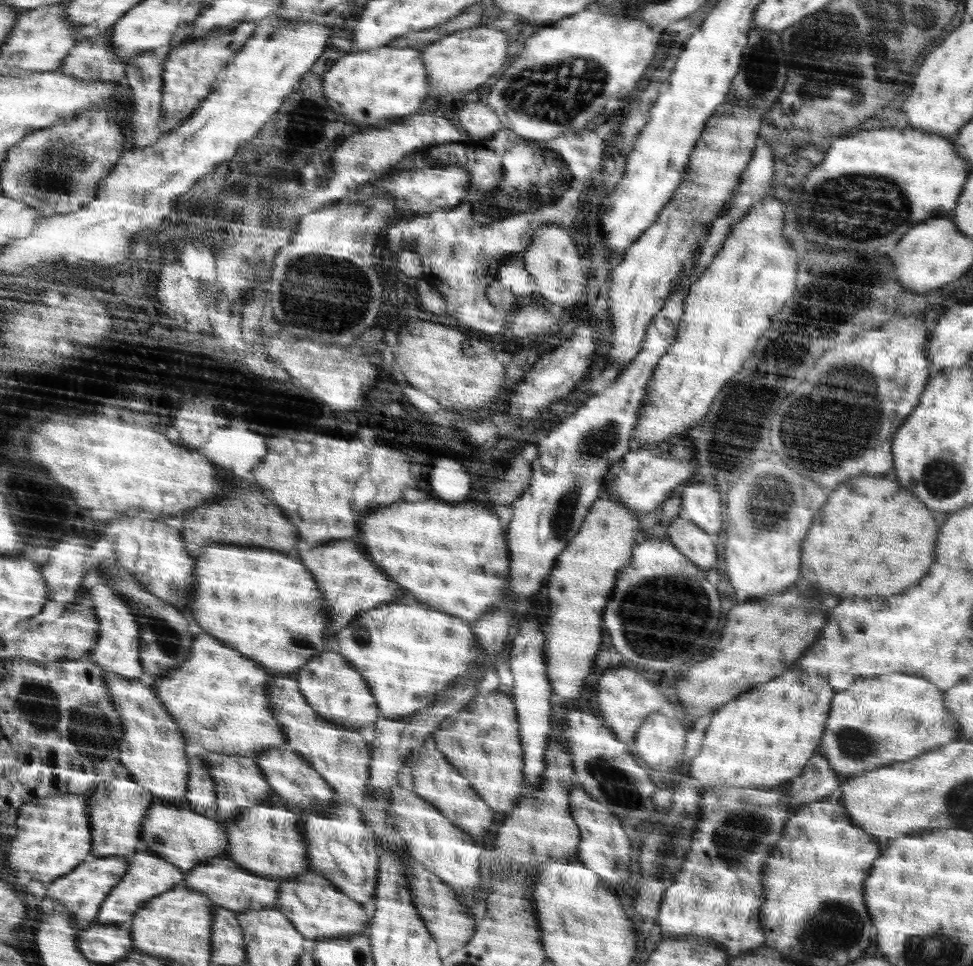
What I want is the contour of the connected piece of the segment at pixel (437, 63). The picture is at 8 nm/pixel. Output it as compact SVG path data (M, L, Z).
M478 26L464 32L458 32L454 36L446 36L446 40L438 40L438 44L432 44L426 48L426 68L428 70L429 95L434 97L448 96L452 92L468 94L476 90L486 78L490 78L498 68L502 68L508 62L506 52L506 36L496 30L494 26Z

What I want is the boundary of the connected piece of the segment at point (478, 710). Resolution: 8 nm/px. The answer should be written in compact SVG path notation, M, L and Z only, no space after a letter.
M502 688L487 696L478 696L470 704L472 706L468 706L454 723L433 734L434 742L445 759L472 782L472 788L480 794L481 800L496 814L506 815L508 810L516 808L525 782L524 747L516 705L508 694L502 694Z

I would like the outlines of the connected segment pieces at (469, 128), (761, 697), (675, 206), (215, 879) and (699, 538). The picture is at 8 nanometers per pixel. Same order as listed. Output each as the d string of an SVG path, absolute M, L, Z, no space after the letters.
M476 102L466 104L462 110L458 110L458 124L465 130L467 139L473 140L492 136L494 132L502 130L498 116Z
M797 667L796 669L792 668L783 672L780 676L773 678L768 682L752 687L748 692L744 693L739 698L726 703L726 706L721 706L712 714L708 720L709 724L702 739L700 752L690 760L688 776L698 781L703 790L716 788L716 786L728 786L728 788L770 789L774 786L786 784L788 780L794 779L794 777L799 777L806 767L806 764L808 764L810 758L812 758L812 756L817 752L818 748L816 748L816 746L821 742L821 736L824 735L829 718L829 712L831 710L830 704L832 704L832 696L835 696L836 694L832 688L832 684L829 684L829 681L825 679L825 676L813 676L812 678L806 679L802 677L801 679L801 675L799 670L797 670Z
M728 101L714 111L692 152L684 180L668 206L653 226L624 252L620 264L611 270L608 306L612 316L612 348L605 354L605 368L616 368L617 375L613 380L628 371L630 363L642 352L649 325L668 302L678 276L699 247L699 240L707 234L707 228L711 228L717 217L725 212L736 188L740 186L741 176L753 158L752 150L756 146L762 115L758 109L747 107L744 103Z
M231 857L212 859L209 862L210 864L206 863L198 868L193 868L194 872L190 872L190 876L186 878L186 887L206 892L217 904L238 913L278 907L280 881L248 872Z
M679 516L672 519L667 531L668 540L694 564L698 564L704 570L716 569L716 562L718 562L716 546L705 529Z

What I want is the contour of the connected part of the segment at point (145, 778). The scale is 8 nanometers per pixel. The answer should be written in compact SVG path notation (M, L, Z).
M106 673L105 683L109 684L113 700L117 708L120 708L121 716L124 716L125 742L121 746L121 760L126 766L126 774L132 776L138 784L144 785L156 797L166 801L166 806L176 806L178 802L188 803L188 739L176 717L165 707L165 701L159 696L157 689L142 678L131 679L116 673Z

